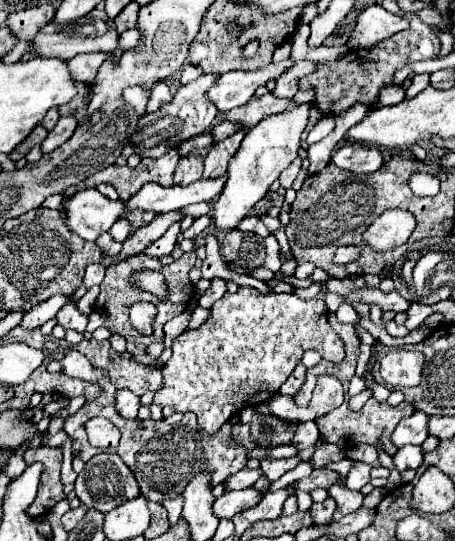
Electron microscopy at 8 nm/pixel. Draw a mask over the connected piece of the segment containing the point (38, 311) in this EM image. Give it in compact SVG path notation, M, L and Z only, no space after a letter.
M54 295L54 297L50 297L48 301L32 307L32 309L24 315L20 327L24 327L24 329L36 329L36 327L40 327L40 325L46 323L48 319L56 317L56 313L60 311L60 307L66 305L66 303L70 303L70 299L72 299L72 295Z

